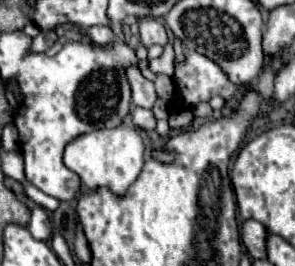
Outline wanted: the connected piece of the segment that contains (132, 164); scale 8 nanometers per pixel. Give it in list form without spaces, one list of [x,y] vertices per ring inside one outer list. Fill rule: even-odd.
[[[120,124],[116,128],[100,128],[88,134],[76,136],[66,144],[64,164],[74,170],[82,182],[94,190],[96,186],[108,186],[116,194],[124,194],[128,186],[138,178],[144,166],[144,142],[136,126]]]

